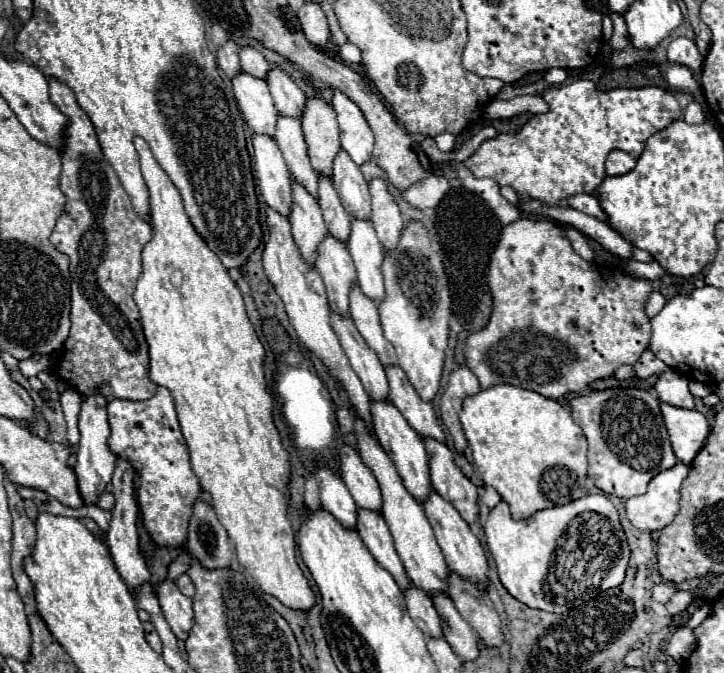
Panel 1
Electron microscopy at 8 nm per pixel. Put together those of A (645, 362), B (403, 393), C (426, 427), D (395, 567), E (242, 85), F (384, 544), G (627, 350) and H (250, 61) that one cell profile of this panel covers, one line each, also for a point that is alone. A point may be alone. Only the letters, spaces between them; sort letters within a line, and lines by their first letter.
A
B C
D F
E
G
H

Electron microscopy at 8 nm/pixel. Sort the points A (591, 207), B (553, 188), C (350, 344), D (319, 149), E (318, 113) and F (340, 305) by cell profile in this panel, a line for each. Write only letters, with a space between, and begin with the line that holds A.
A
B
C
D E
F

